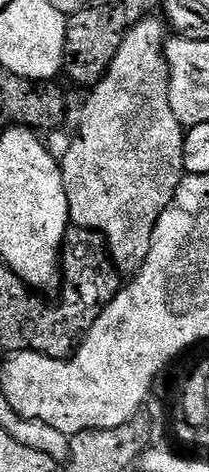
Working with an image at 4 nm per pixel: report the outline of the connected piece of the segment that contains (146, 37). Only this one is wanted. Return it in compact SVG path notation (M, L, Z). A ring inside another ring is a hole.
M146 16L143 21L131 28L131 32L127 32L123 44L119 45L118 52L111 60L106 74L88 91L89 99L86 100L85 107L81 110L81 127L77 130L77 139L66 148L65 155L60 155L59 158L63 184L67 192L70 223L74 226L85 226L89 230L97 230L101 233L105 238L105 243L109 245L109 257L112 258L114 266L125 276L135 275L143 268L143 264L147 260L147 252L151 252L151 236L155 236L155 224L159 224L159 216L167 208L167 204L171 204L181 179L187 174L184 168L184 140L187 130L179 120L175 120L175 112L171 108L169 65L165 59L166 41L166 23L157 16Z

